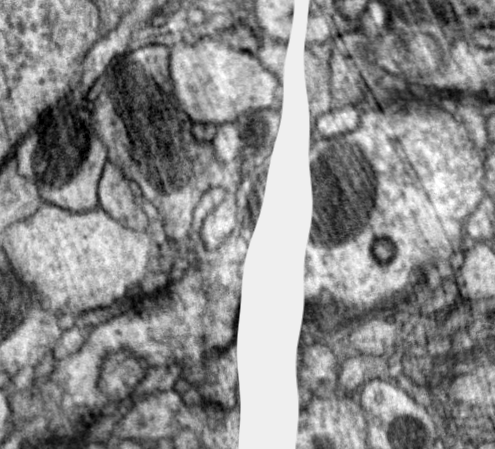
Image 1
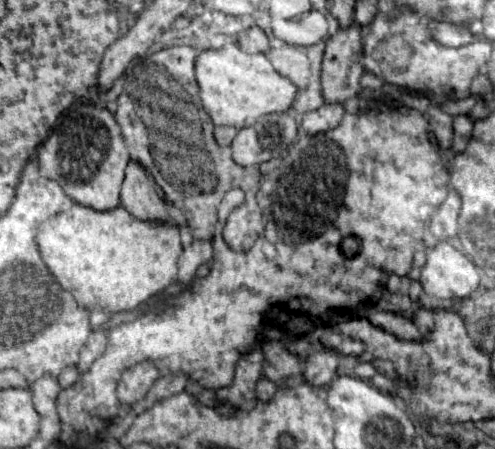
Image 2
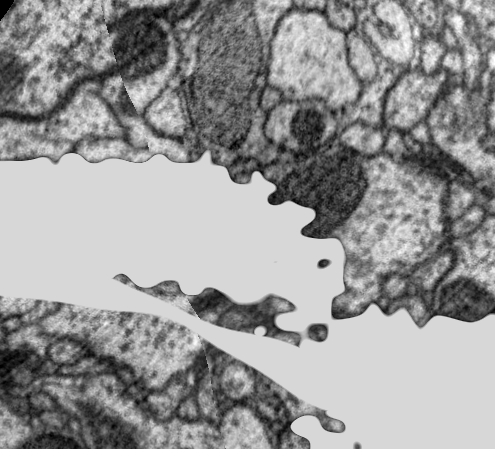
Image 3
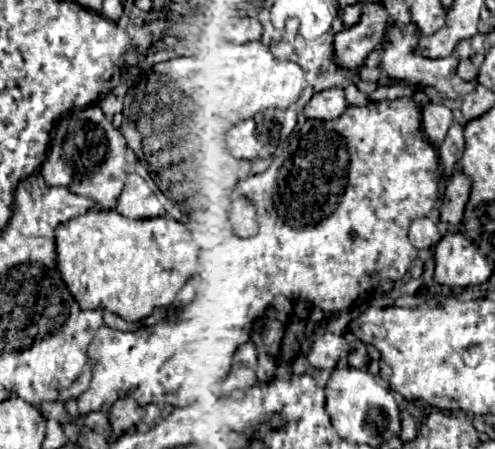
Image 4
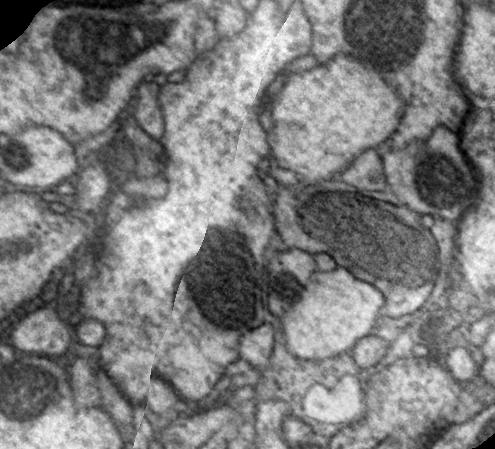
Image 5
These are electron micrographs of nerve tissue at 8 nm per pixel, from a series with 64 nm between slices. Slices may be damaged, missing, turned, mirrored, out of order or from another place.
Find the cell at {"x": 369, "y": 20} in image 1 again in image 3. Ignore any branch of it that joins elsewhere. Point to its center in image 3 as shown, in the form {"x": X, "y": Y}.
{"x": 452, "y": 63}

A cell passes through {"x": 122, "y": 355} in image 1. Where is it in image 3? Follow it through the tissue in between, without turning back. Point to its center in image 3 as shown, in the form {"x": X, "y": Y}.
{"x": 66, "y": 352}

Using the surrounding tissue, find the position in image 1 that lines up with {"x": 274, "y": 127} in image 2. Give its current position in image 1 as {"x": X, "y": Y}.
{"x": 258, "y": 126}

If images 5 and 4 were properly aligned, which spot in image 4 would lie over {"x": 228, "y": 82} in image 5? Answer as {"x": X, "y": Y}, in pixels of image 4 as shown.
{"x": 163, "y": 368}

